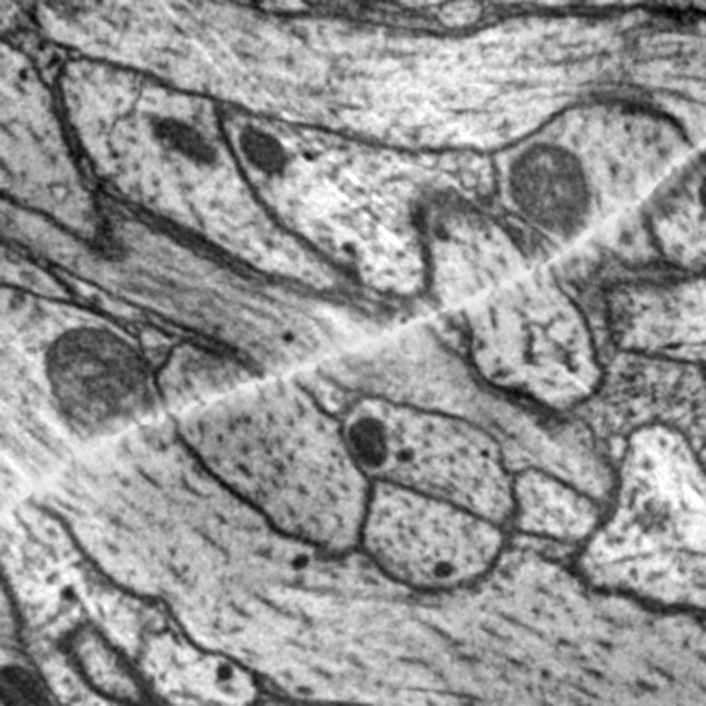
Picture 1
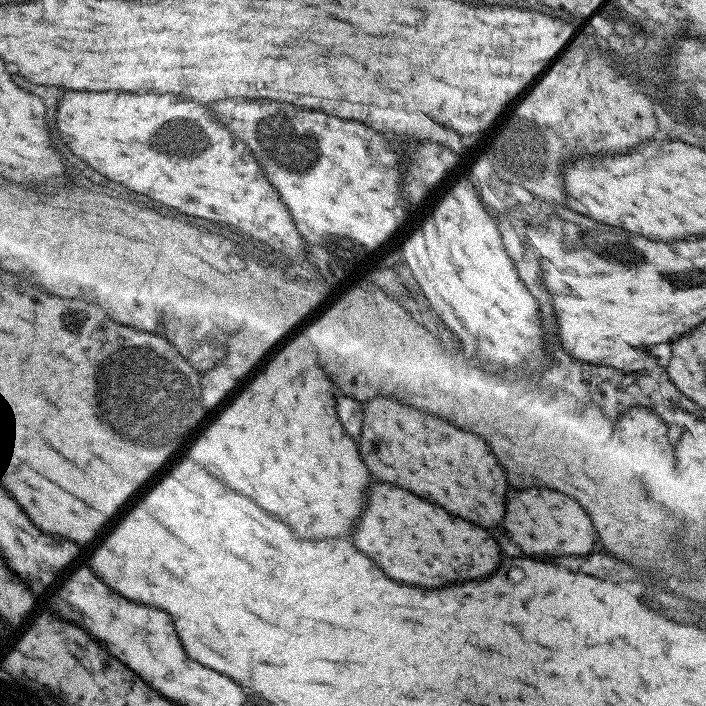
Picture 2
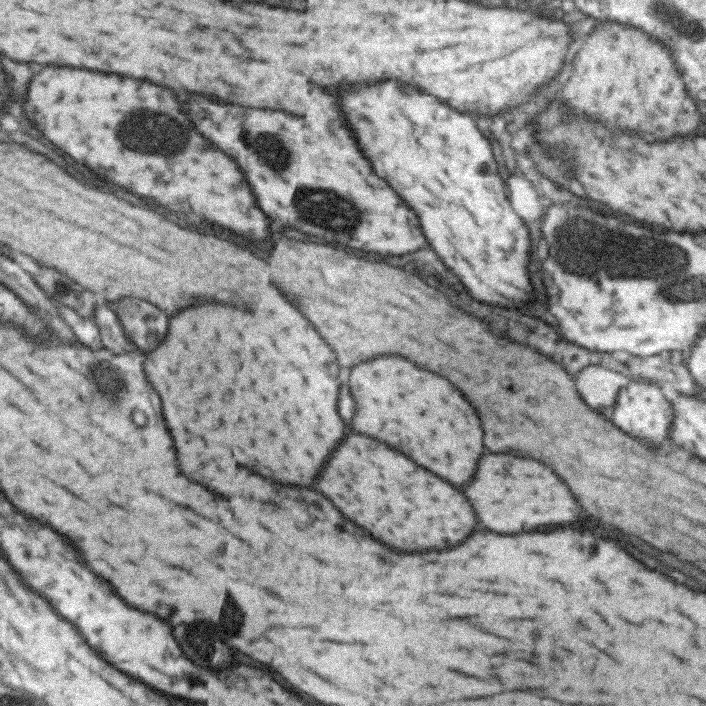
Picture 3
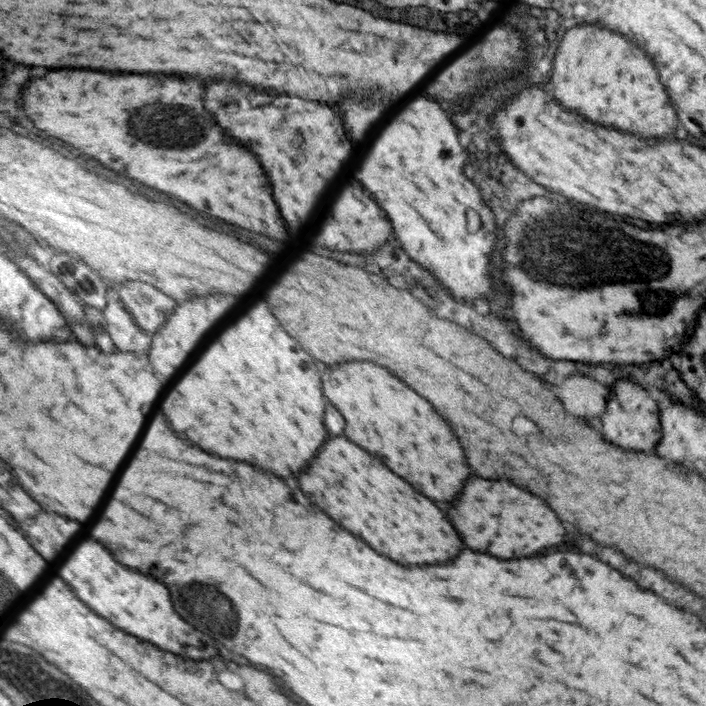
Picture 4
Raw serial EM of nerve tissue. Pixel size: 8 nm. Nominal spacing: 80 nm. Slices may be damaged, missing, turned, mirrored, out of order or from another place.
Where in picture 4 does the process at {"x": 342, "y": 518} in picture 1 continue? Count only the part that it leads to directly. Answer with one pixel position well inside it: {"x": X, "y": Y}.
{"x": 240, "y": 383}

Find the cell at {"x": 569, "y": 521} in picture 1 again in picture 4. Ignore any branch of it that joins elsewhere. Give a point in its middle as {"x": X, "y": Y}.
{"x": 493, "y": 518}

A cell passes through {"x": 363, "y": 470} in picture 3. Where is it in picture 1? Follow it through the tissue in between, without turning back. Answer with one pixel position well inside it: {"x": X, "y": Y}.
{"x": 430, "y": 544}

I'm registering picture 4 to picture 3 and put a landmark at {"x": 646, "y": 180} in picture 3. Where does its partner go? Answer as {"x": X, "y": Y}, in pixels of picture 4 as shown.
{"x": 628, "y": 184}

